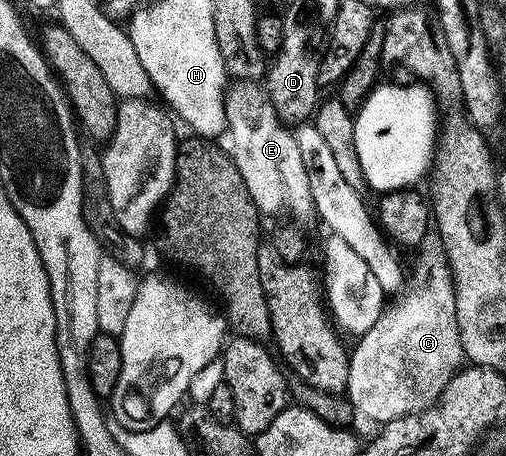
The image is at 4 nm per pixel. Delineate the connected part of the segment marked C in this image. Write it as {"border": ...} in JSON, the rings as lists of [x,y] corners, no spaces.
{"border":[[[428,230],[418,249],[413,268],[408,271],[395,306],[388,305],[368,333],[360,335],[359,344],[350,351],[346,395],[360,417],[382,424],[416,414],[435,405],[452,376],[464,363],[460,326],[457,324],[455,284],[451,278],[444,242],[437,230]]]}

